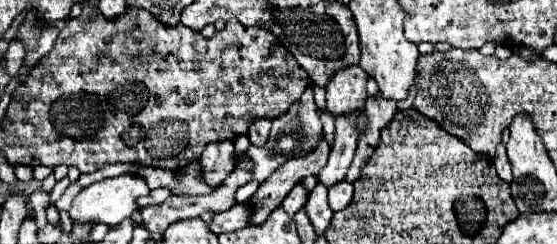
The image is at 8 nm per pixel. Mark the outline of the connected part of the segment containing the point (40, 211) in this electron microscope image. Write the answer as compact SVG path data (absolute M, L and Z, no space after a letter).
M42 190L36 191L30 195L28 206L37 214L36 225L37 228L43 228L47 221L46 206L49 202L50 194Z

